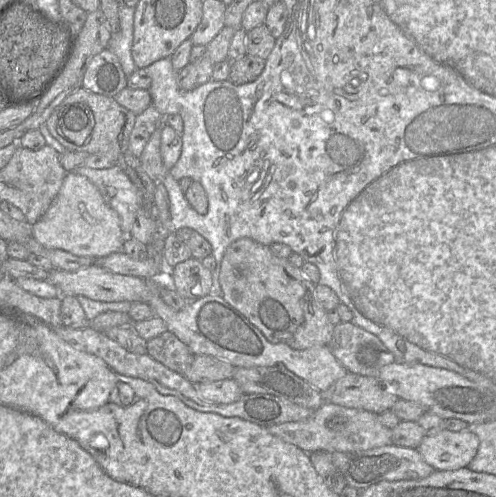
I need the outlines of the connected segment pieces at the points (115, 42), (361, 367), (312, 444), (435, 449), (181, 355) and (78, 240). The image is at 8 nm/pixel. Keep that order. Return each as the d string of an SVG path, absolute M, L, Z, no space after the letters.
M124 4L120 5L120 30L111 35L108 43L108 48L118 57L121 67L127 77L137 69L131 52L134 33L134 14L135 7L129 7Z
M341 322L334 327L328 347L352 374L376 377L382 367L395 362L394 355L377 336L352 322Z
M324 401L305 420L276 424L267 429L272 435L308 453L314 451L356 453L392 444L392 429L384 426L377 414L328 401Z
M443 430L435 436L424 437L417 448L426 463L436 471L453 471L467 467L479 449L479 438L471 430L452 432Z
M169 331L147 341L147 354L181 375L187 371L196 356Z
M75 171L67 172L56 197L32 225L32 229L33 238L41 245L93 260L121 251L126 237L117 212L107 204L99 189L87 177Z

